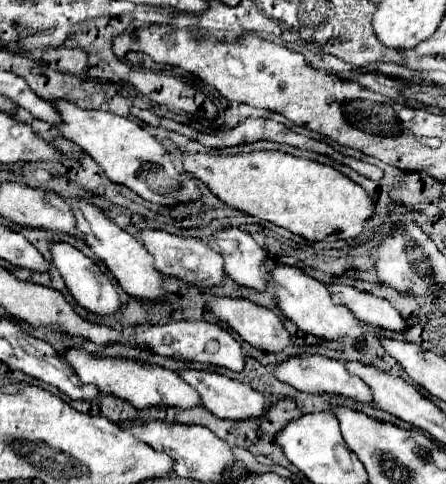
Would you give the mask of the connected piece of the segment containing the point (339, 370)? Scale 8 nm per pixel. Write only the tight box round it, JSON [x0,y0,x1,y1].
[273,354,371,402]

